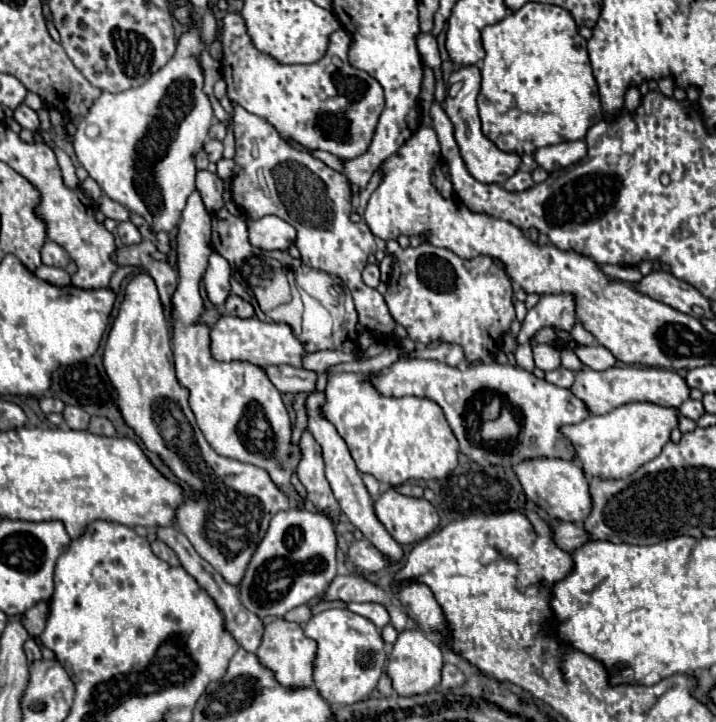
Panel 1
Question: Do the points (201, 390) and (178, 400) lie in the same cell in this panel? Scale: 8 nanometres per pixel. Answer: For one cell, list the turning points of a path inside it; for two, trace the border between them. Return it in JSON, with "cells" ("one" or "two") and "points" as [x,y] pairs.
{"cells":"two","points":[[171,344],[178,380],[189,391],[188,404],[194,413],[198,428],[200,428],[204,438],[206,438],[211,446]]}

